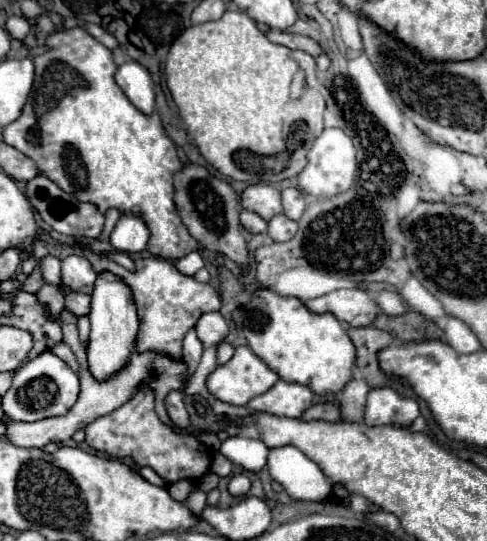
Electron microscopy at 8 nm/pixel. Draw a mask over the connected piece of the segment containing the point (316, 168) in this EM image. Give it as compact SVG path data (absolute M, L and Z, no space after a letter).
M325 129L313 141L313 147L309 151L309 163L299 173L299 189L313 197L335 197L339 193L345 193L353 185L355 173L359 173L359 163L353 137L347 137L341 129Z

